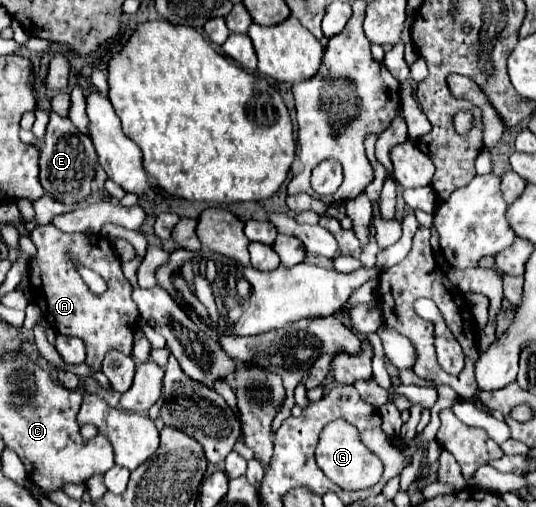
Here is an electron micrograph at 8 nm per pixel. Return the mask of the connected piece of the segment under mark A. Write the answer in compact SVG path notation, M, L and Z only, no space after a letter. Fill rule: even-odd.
M36 226L30 232L32 242L38 252L30 260L30 284L36 296L36 302L44 310L44 318L66 336L78 336L86 342L86 362L100 370L104 354L110 350L120 350L130 356L132 352L132 334L138 320L138 308L130 296L130 282L122 274L120 260L112 252L112 244L98 236L98 242L92 240L90 234L66 234L56 226ZM72 252L84 266L96 266L96 272L106 280L108 288L104 294L96 296L84 284L82 276L74 270L66 254Z

